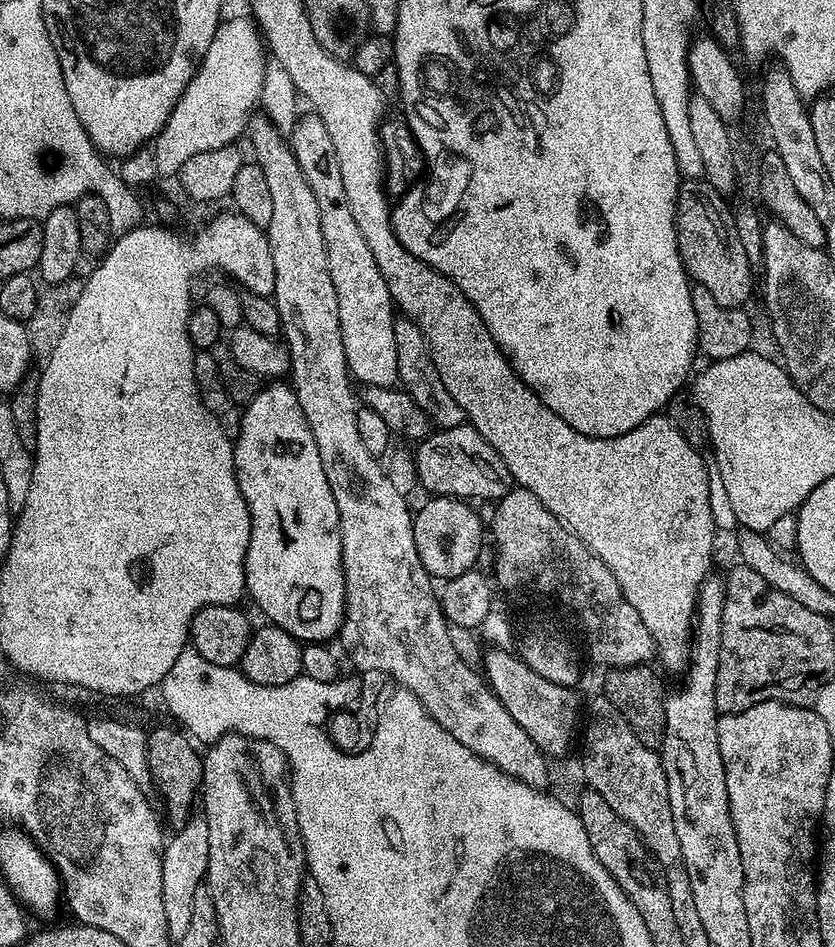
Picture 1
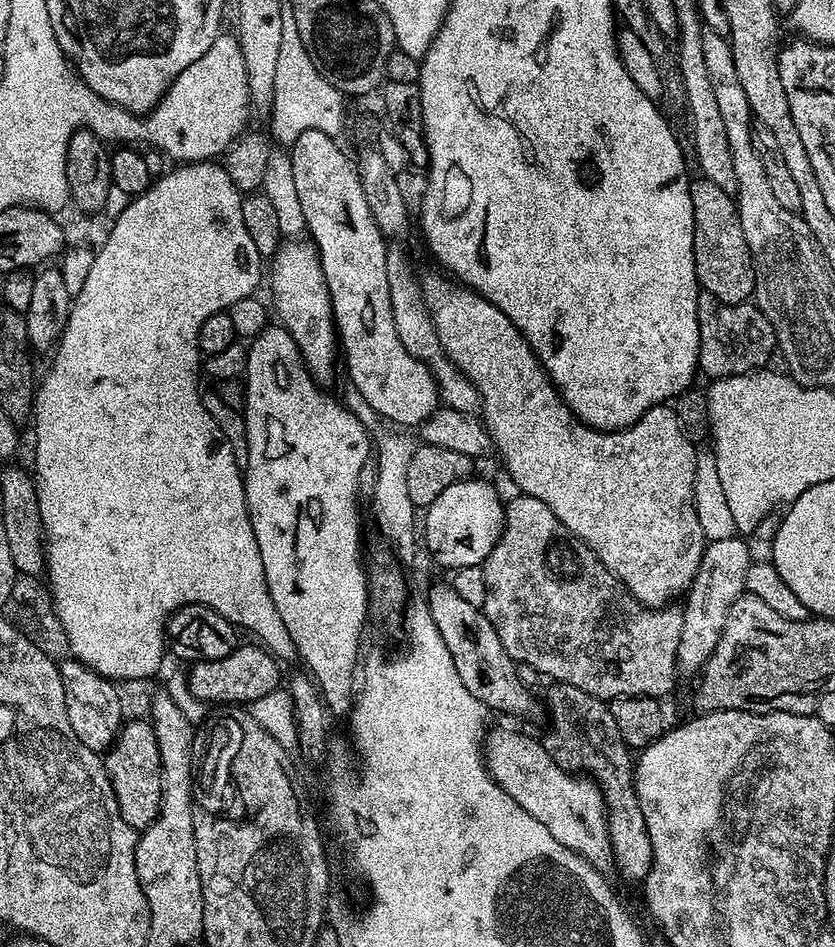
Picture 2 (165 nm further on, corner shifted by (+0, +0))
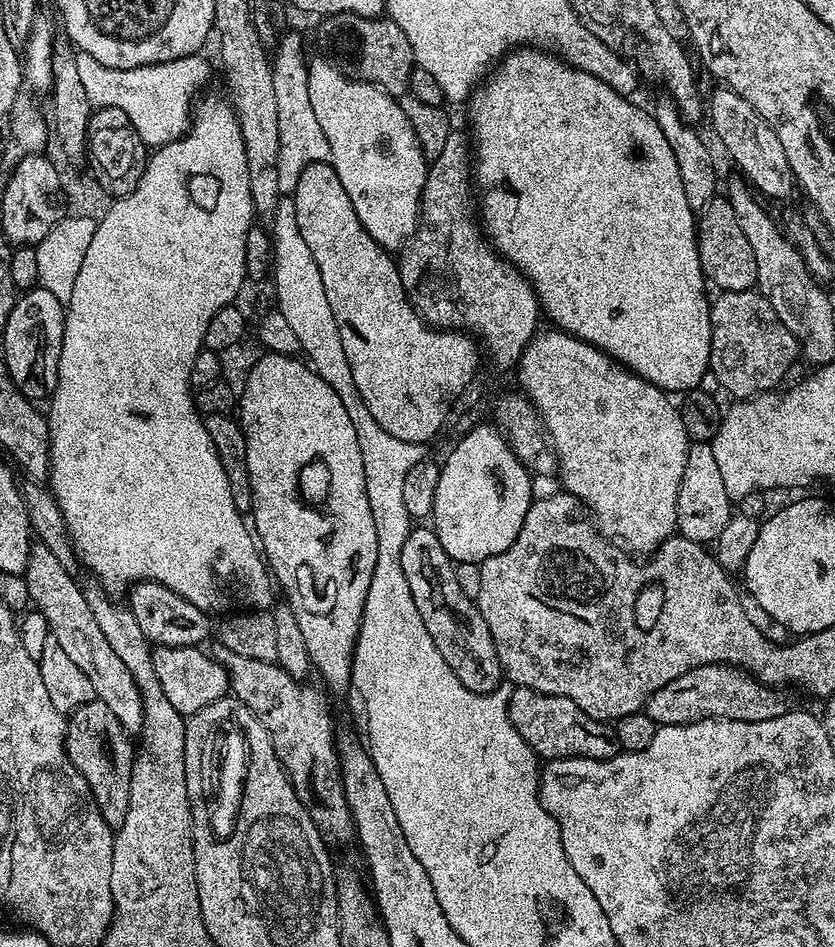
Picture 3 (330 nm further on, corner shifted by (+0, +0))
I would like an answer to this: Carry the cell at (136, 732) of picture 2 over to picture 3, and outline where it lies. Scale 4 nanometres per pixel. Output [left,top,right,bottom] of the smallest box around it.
[66,699,134,829]

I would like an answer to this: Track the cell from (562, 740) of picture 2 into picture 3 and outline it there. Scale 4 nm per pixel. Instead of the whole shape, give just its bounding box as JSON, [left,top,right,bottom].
[508,687,622,761]

